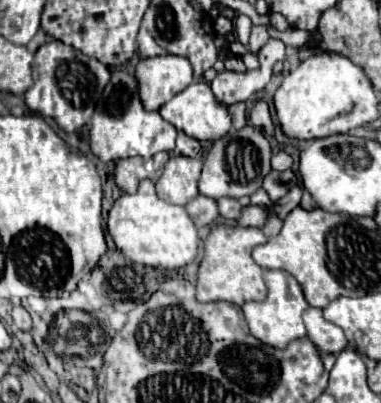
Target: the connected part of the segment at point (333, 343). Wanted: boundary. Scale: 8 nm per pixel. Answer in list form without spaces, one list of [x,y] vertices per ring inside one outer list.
[[[307,308],[303,314],[309,340],[321,350],[329,354],[339,354],[347,348],[347,338],[343,330],[331,322],[327,322],[321,314],[321,308]]]

